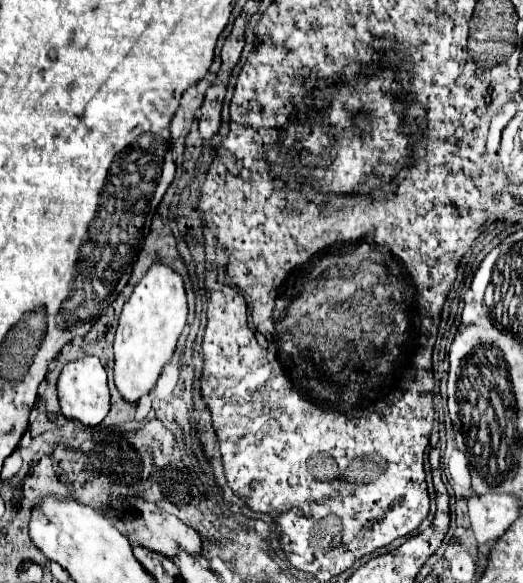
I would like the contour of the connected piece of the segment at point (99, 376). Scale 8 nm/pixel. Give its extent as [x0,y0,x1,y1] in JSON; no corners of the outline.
[59,357,109,427]

